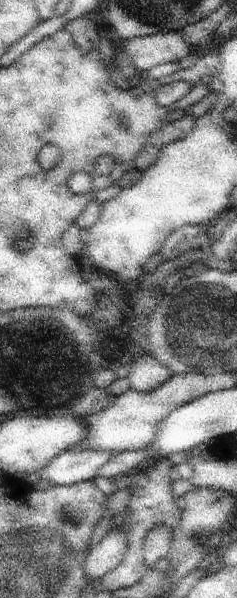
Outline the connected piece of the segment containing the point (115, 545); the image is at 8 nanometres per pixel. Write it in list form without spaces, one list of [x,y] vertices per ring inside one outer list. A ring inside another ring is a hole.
[[[115,522],[115,526],[111,526],[111,532],[93,550],[87,552],[87,560],[83,566],[87,578],[91,582],[95,578],[103,578],[123,562],[127,552],[129,552],[127,536]]]

